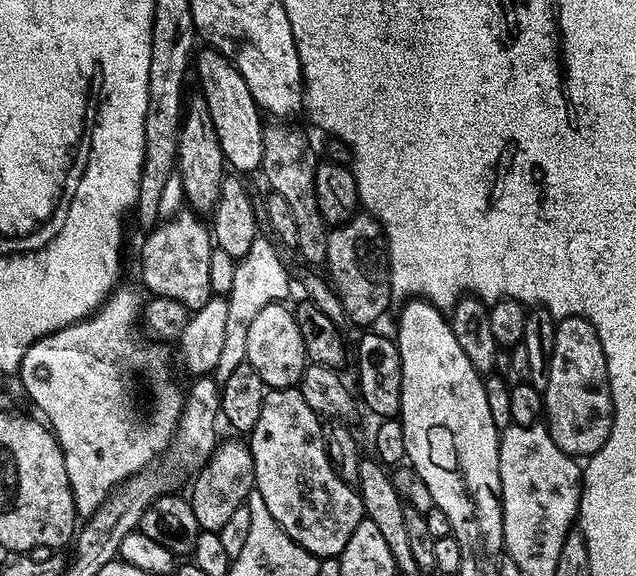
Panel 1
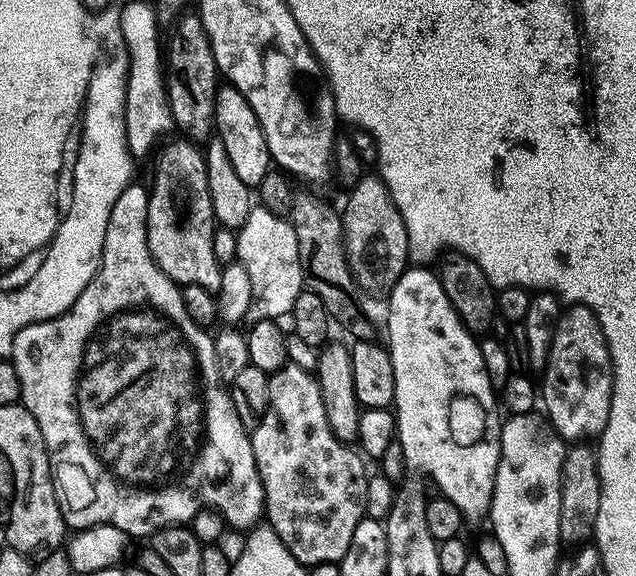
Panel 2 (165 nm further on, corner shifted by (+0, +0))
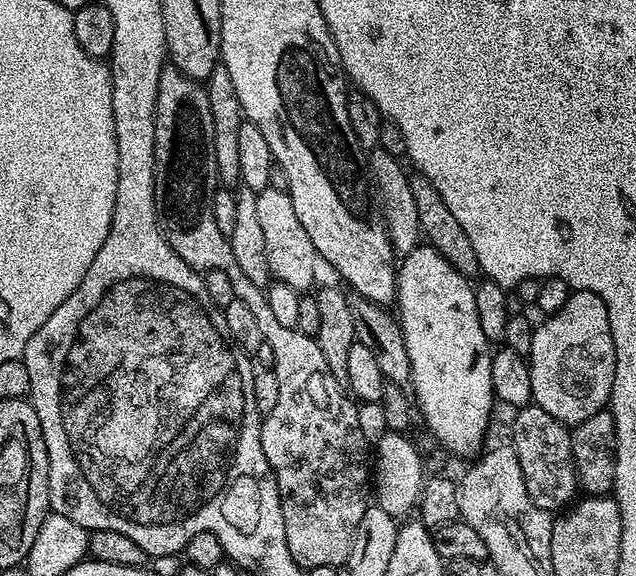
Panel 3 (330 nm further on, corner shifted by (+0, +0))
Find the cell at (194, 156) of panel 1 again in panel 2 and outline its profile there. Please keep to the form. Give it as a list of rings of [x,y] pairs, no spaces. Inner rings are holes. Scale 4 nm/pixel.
[[[181,15],[172,37],[166,40],[166,87],[168,90],[168,105],[172,111],[173,125],[181,128],[183,135],[193,142],[204,142],[213,135],[216,123],[216,90],[218,87],[218,69],[216,59],[210,46],[210,38],[202,26],[199,15]]]

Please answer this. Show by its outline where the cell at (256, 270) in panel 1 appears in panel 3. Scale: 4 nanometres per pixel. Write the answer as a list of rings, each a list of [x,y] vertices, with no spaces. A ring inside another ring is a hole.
[[[266,187],[256,193],[256,205],[266,242],[266,258],[271,279],[290,286],[298,293],[307,293],[311,289],[308,287],[316,280],[318,257],[314,242],[310,242],[310,234],[306,234],[302,222],[298,222],[298,214],[294,214],[292,197],[282,190]]]

